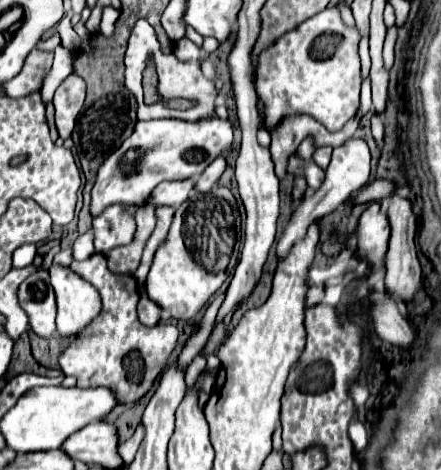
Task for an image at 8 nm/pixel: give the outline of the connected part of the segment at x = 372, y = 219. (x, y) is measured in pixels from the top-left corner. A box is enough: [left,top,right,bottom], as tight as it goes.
[359,201,389,265]

